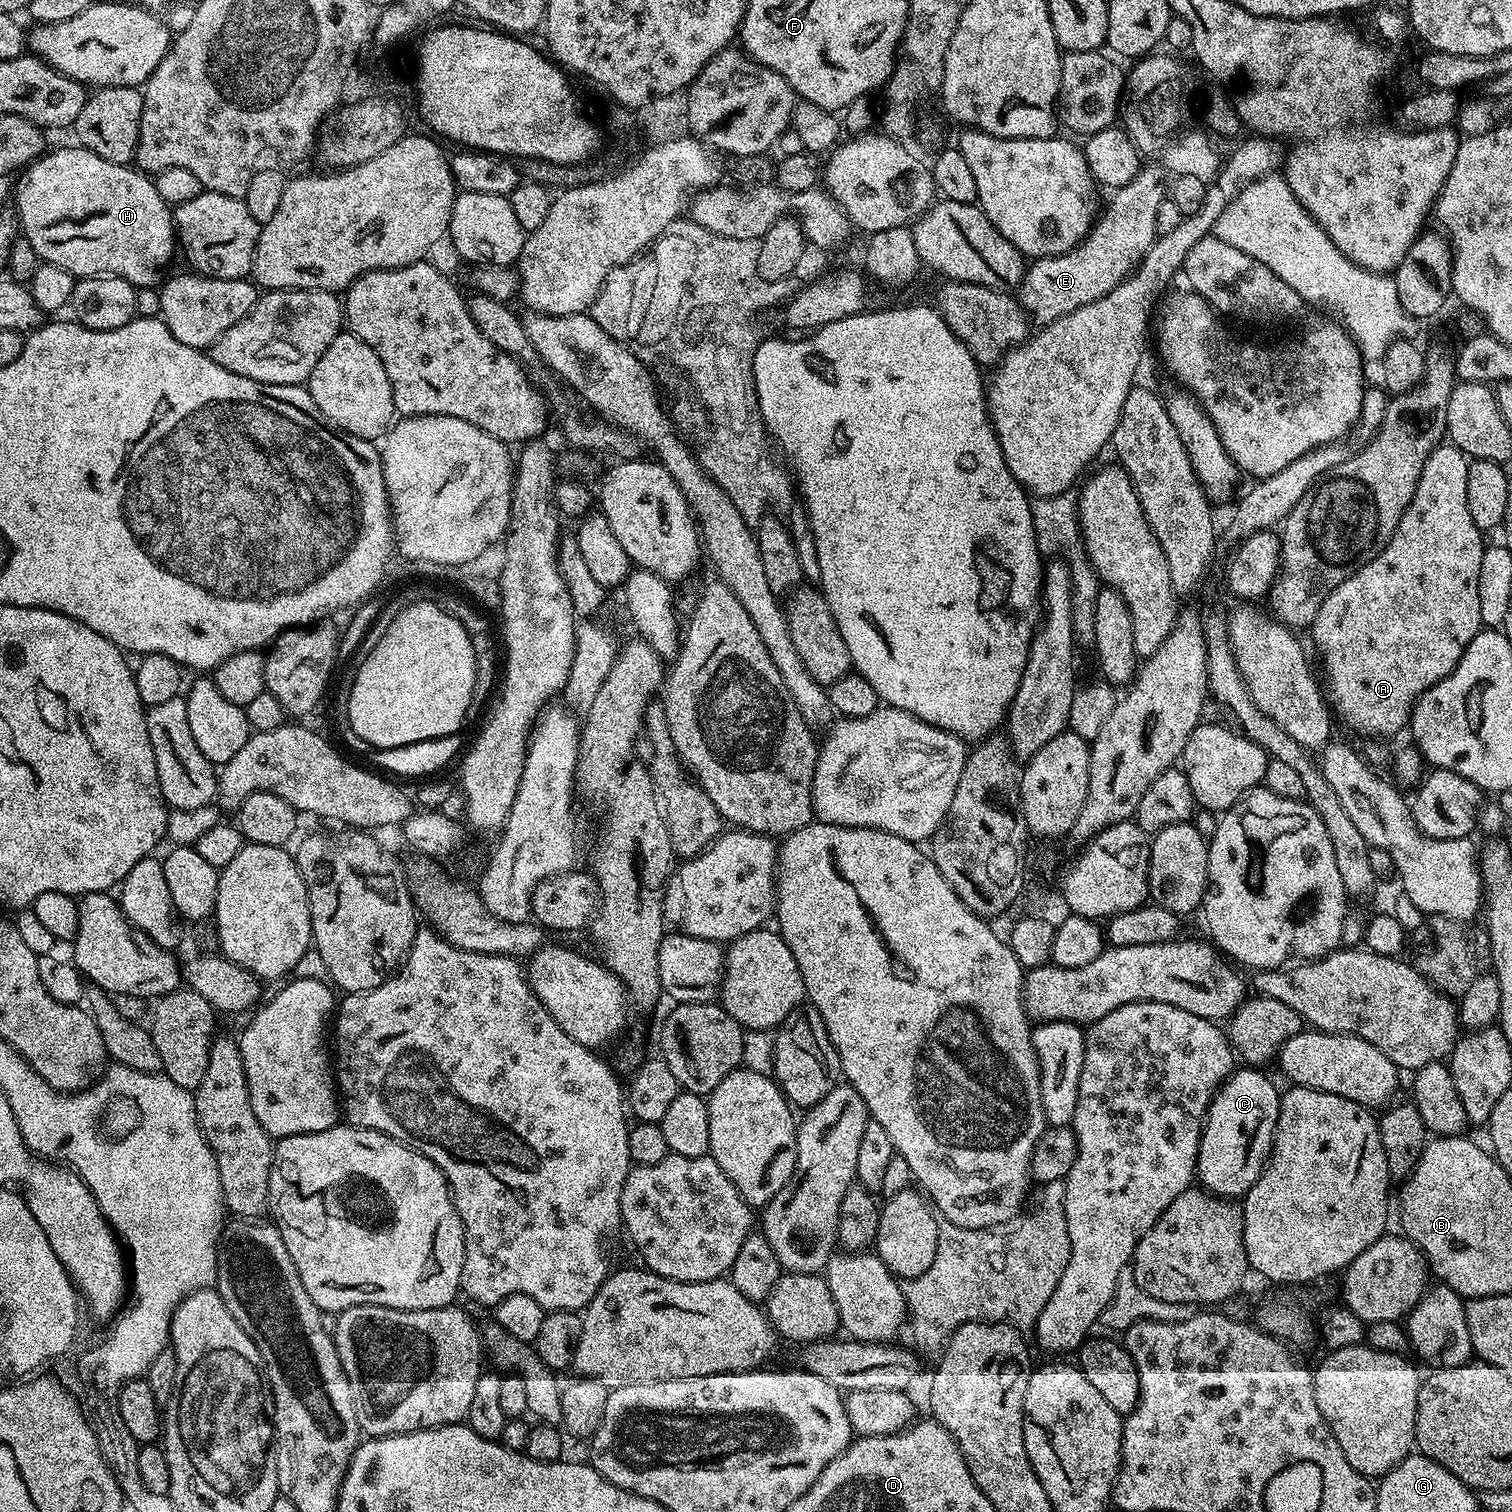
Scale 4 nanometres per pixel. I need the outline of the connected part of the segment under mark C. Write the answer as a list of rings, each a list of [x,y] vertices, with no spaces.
[[[1244,1066],[1233,1071],[1220,1085],[1220,1091],[1208,1107],[1204,1130],[1200,1134],[1200,1158],[1203,1187],[1221,1198],[1240,1198],[1245,1195],[1244,1177],[1251,1168],[1252,1136],[1266,1123],[1278,1122],[1281,1093],[1263,1076],[1263,1071]]]

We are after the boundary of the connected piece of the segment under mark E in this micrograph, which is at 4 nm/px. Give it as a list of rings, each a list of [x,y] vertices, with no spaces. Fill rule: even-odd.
[[[1145,167],[1126,186],[1111,193],[1108,209],[1095,221],[1087,237],[1061,256],[1041,256],[1025,267],[1024,279],[1018,285],[1020,307],[1037,325],[1053,324],[1058,318],[1098,302],[1128,279],[1158,235],[1158,206],[1166,199],[1166,180],[1154,169]]]

